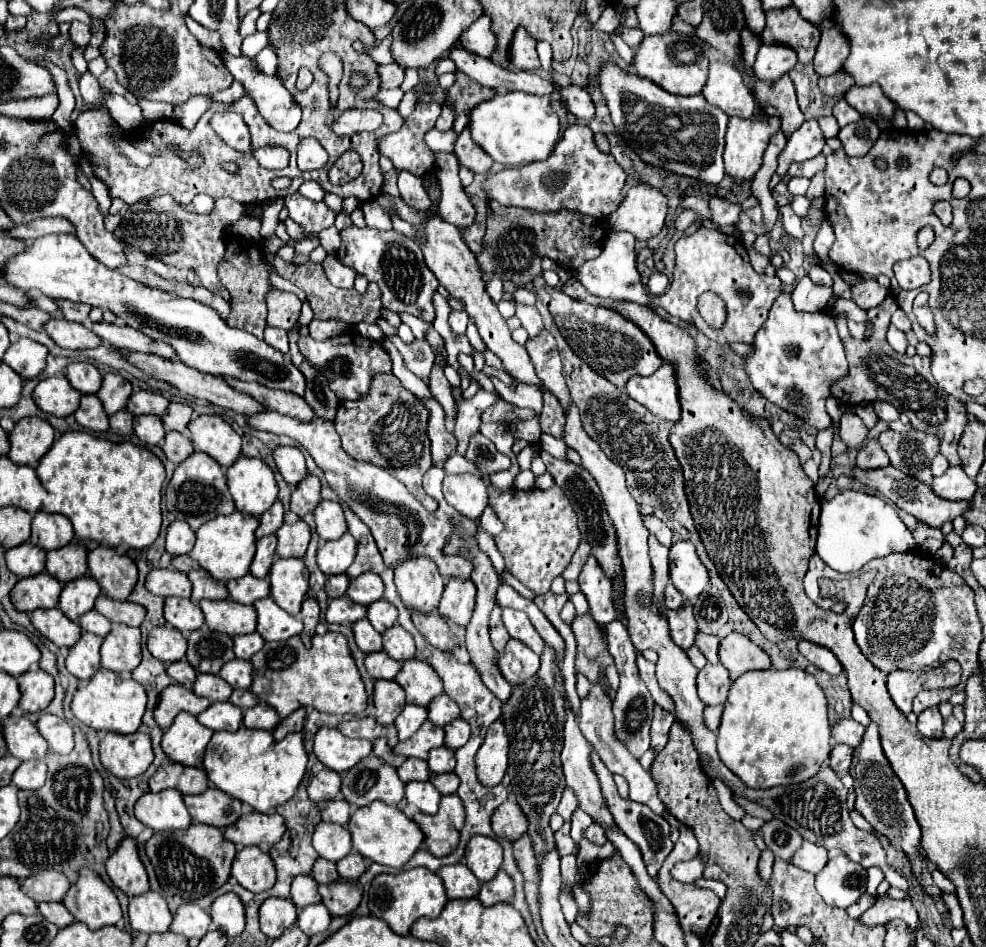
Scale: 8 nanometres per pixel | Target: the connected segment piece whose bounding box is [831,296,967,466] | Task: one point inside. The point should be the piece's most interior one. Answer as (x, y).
(876, 372)

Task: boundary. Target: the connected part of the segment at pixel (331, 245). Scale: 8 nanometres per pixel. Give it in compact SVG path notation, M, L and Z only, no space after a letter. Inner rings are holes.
M329 226L329 230L323 230L323 232L319 234L319 242L321 242L321 246L327 250L327 254L333 254L333 252L337 250L339 242L341 242L339 230L337 230L335 226Z

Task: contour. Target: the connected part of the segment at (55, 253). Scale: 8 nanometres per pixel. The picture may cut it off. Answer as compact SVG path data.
M49 234L37 238L31 248L7 264L5 278L21 290L37 290L53 300L63 298L71 302L85 302L89 306L109 308L117 318L121 318L123 324L141 330L153 340L173 346L183 364L201 372L233 376L245 382L259 382L267 388L287 390L299 396L305 392L305 376L289 356L281 354L265 340L259 340L245 330L227 326L213 308L197 300L185 300L175 294L149 288L123 276L117 270L107 268L97 258L93 258L85 246L81 246L75 234Z

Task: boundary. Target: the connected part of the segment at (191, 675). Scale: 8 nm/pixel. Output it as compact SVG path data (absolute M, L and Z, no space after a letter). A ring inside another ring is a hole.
M179 660L179 662L173 662L173 664L167 666L167 674L169 674L173 680L177 680L179 684L191 688L193 682L195 682L197 670L195 670L187 660Z

